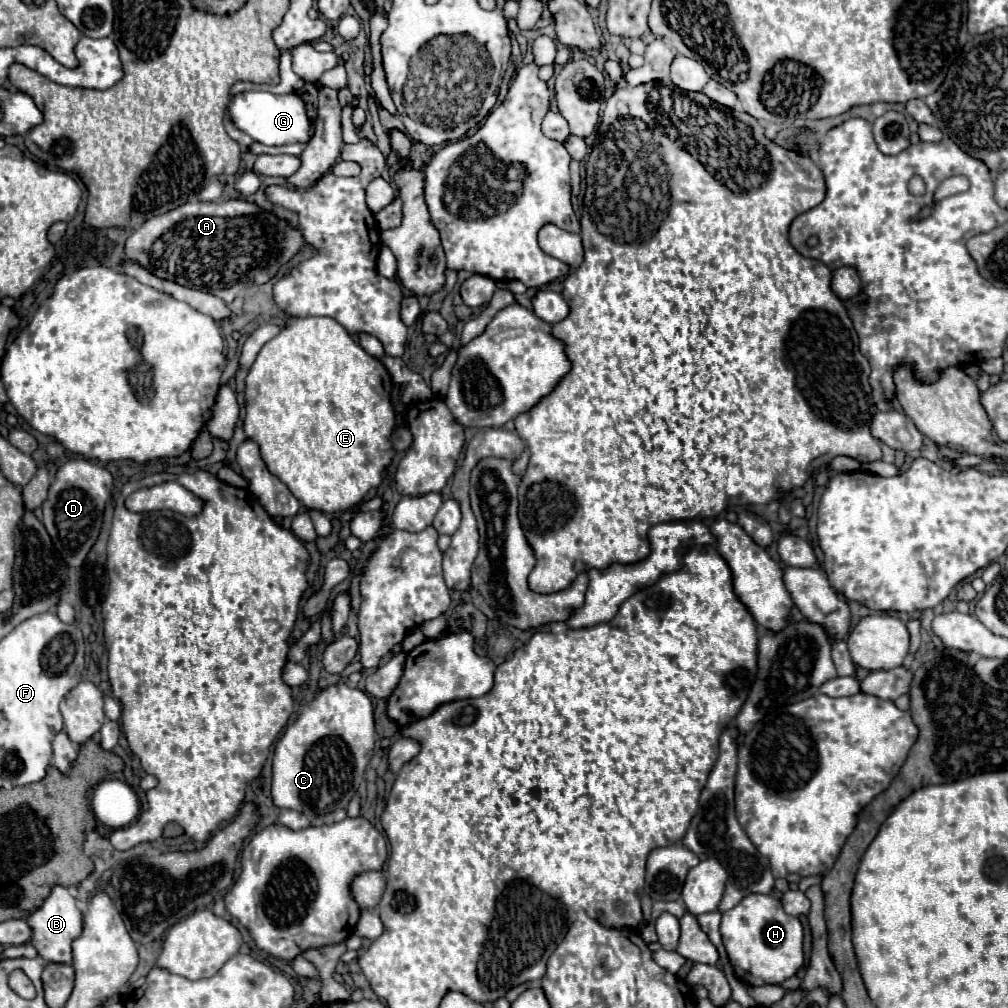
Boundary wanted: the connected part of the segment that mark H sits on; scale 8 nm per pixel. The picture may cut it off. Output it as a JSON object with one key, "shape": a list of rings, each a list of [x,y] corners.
{"shape":[[[752,894],[746,896],[738,906],[734,906],[732,910],[722,914],[722,922],[720,922],[720,934],[722,934],[722,942],[726,946],[728,952],[728,960],[736,972],[736,976],[746,982],[748,986],[764,986],[764,984],[780,984],[786,978],[794,976],[798,972],[798,968],[804,965],[803,952],[803,927],[800,920],[796,916],[788,916],[782,910],[780,900],[772,898],[772,896],[764,896],[764,894]]]}

